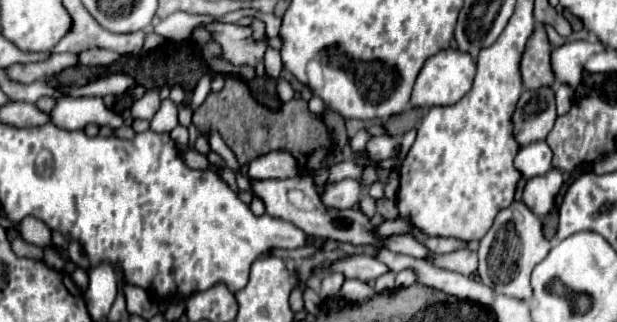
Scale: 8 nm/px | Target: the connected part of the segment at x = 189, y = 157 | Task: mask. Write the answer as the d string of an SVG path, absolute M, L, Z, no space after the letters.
M188 150L182 154L184 162L190 166L190 168L198 168L198 170L206 170L210 164L208 164L208 158L196 150Z

